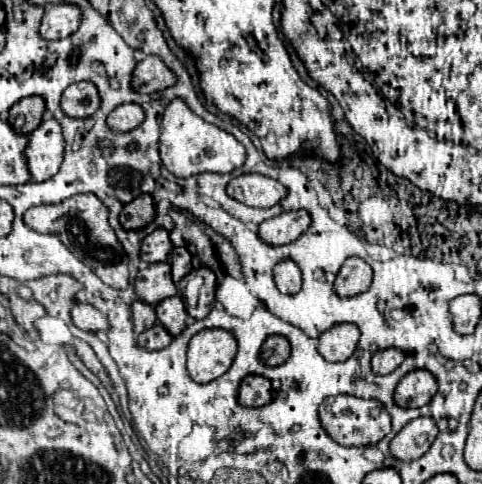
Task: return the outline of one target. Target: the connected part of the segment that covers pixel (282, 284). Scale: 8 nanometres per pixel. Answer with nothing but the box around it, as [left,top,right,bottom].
[273,259,301,295]

